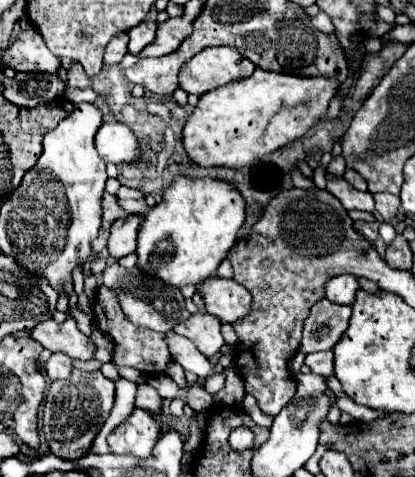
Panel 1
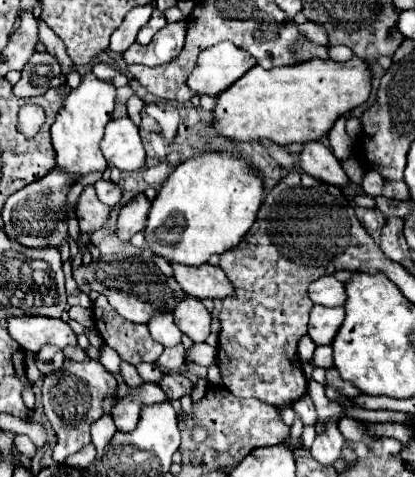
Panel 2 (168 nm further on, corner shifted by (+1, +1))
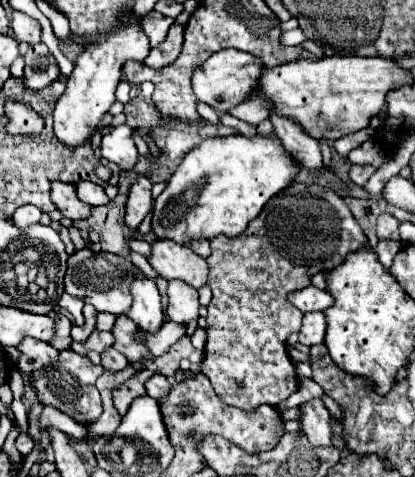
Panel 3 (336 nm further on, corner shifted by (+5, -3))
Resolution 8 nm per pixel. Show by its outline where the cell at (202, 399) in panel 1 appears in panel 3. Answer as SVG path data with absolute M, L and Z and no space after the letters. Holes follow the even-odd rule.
M153 375L153 379L149 379L147 381L147 395L149 397L153 397L153 399L163 399L165 395L169 395L169 391L171 391L171 383L169 383L169 379L165 379L163 375Z

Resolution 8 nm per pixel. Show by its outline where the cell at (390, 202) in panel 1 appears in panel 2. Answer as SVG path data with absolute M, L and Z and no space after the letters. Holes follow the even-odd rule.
M367 171L361 185L369 197L379 197L383 189L383 177L377 171Z

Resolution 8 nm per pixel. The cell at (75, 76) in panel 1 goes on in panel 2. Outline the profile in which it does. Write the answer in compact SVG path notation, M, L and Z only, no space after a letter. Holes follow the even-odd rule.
M39 19L37 23L39 23L39 41L45 45L47 53L51 53L51 55L57 59L57 63L59 63L61 69L63 69L63 73L69 73L69 71L73 69L73 61L69 59L69 55L67 55L67 51L65 51L65 45L63 45L63 43L59 41L59 37L47 27L47 23L45 23L43 19Z

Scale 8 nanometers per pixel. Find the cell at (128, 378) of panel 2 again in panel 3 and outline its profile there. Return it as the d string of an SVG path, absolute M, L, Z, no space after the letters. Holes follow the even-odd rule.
M109 347L103 355L101 355L101 359L103 359L103 367L107 369L107 371L111 371L111 373L117 373L117 371L123 371L127 365L129 365L129 361L125 359L125 355L121 355L117 349L113 349L113 347Z

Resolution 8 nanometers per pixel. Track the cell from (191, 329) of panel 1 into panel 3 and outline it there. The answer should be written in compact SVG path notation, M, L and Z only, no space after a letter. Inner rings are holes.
M181 281L169 283L169 307L167 307L167 317L169 321L175 321L179 325L189 325L199 317L199 297L193 287Z

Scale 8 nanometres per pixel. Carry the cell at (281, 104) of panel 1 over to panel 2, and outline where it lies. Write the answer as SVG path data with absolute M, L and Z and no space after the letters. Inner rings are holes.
M351 57L347 63L337 63L331 59L311 59L305 63L269 70L255 65L239 81L235 81L227 91L223 91L217 97L217 107L213 111L215 129L223 137L239 139L239 141L269 139L277 145L317 141L331 131L337 119L349 117L355 107L363 105L371 97L371 79L373 73L369 69L369 63L359 57Z

